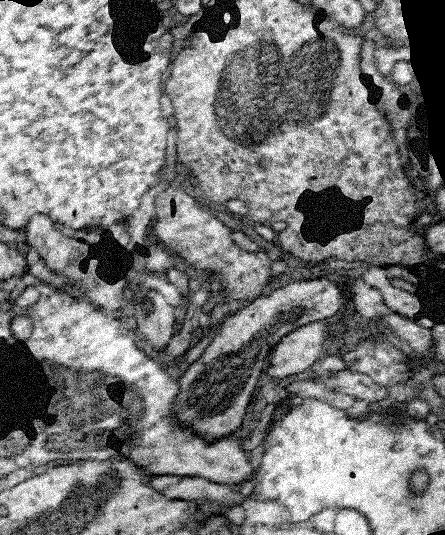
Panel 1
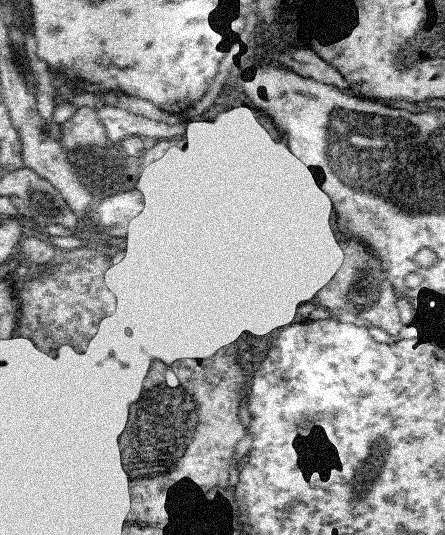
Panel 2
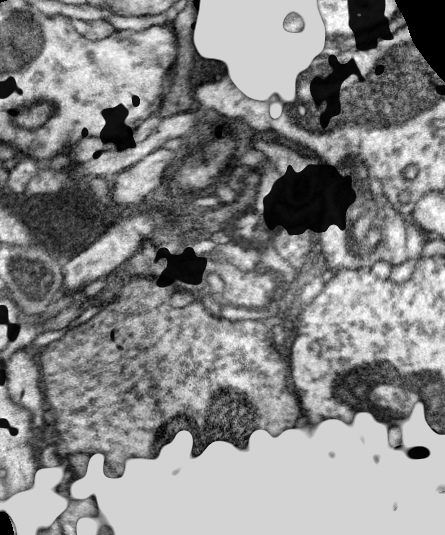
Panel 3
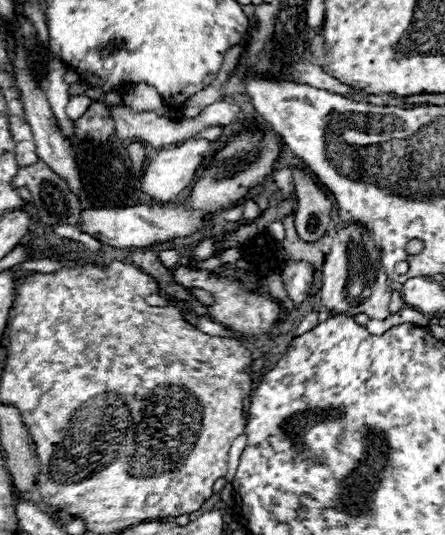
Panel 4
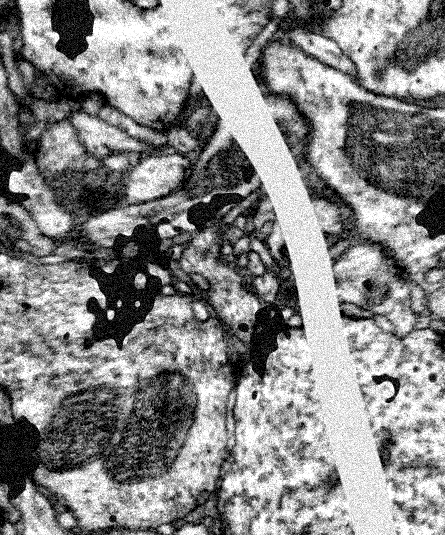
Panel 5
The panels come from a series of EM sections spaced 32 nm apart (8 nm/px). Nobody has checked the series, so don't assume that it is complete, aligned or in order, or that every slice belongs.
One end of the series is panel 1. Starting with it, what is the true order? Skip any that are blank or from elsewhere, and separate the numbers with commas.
1, 5, 2, 4, 3

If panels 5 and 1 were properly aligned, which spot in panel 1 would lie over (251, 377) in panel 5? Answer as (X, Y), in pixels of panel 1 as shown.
(150, 160)

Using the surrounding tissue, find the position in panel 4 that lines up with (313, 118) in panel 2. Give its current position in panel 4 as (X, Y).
(310, 119)

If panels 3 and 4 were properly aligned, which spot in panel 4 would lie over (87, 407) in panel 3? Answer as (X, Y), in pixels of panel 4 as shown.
(35, 357)

